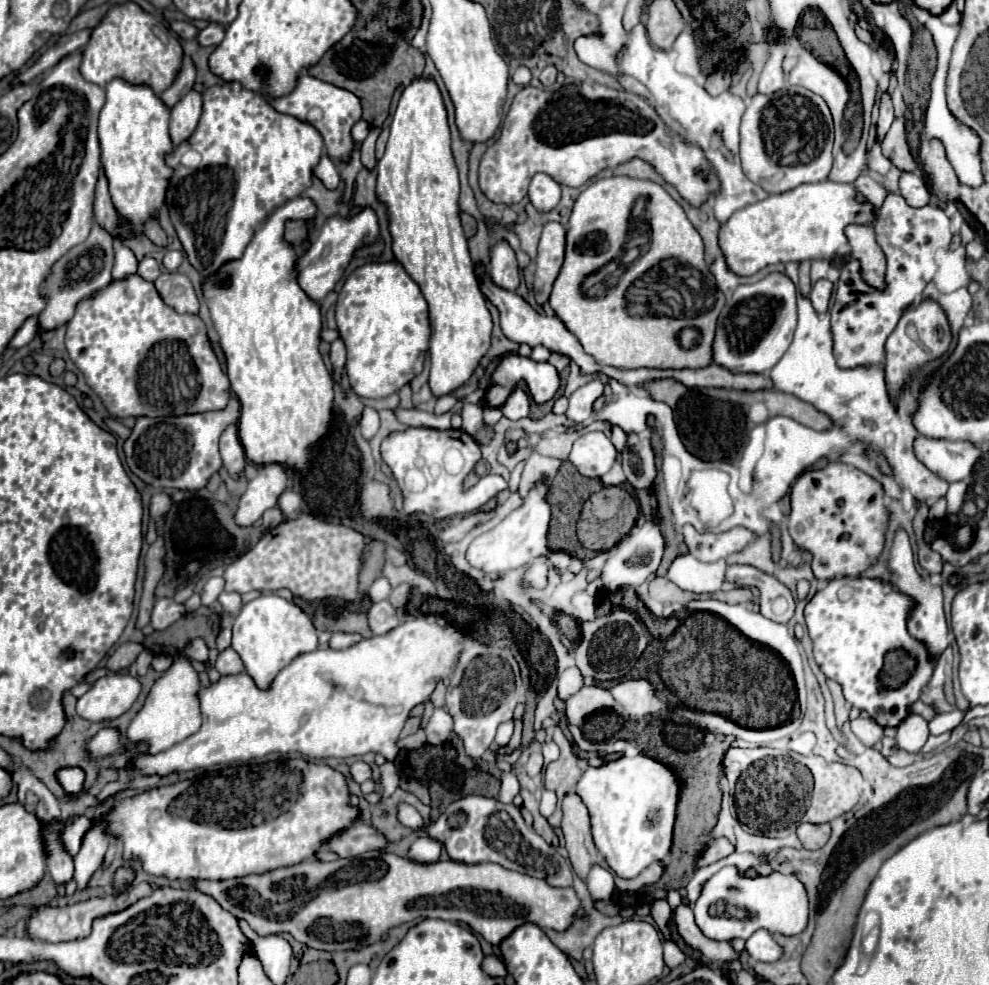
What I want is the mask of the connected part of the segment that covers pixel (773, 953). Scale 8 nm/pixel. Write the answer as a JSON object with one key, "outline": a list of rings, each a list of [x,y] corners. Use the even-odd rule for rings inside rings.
{"outline":[[[757,930],[755,934],[751,934],[747,938],[745,948],[751,958],[761,962],[777,962],[777,958],[781,958],[783,954],[783,948],[773,940],[773,936],[767,930]]]}

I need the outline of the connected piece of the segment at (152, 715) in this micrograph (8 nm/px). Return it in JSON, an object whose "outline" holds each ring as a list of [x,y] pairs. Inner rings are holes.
{"outline":[[[175,658],[173,666],[155,682],[143,710],[133,718],[131,726],[127,728],[125,732],[127,740],[147,742],[149,752],[157,754],[157,752],[167,750],[169,746],[175,746],[187,736],[195,734],[201,726],[201,710],[199,710],[199,700],[197,700],[199,688],[201,688],[201,682],[199,678],[195,678],[195,668],[183,658]]]}

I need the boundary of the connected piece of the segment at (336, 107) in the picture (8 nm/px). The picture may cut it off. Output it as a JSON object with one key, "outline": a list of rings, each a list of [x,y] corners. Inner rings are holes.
{"outline":[[[301,70],[301,74],[297,76],[297,84],[295,88],[285,94],[285,96],[279,96],[279,98],[271,98],[269,100],[271,106],[277,110],[277,112],[283,112],[283,114],[289,114],[301,122],[307,122],[311,124],[323,138],[323,146],[325,146],[325,152],[329,158],[335,158],[335,160],[349,160],[349,154],[353,150],[353,138],[351,138],[351,126],[361,120],[361,104],[359,104],[359,98],[355,94],[351,94],[349,90],[343,90],[343,88],[337,88],[333,84],[327,84],[319,78],[313,78],[309,76],[305,70]],[[313,110],[319,110],[319,118],[313,118]]]}

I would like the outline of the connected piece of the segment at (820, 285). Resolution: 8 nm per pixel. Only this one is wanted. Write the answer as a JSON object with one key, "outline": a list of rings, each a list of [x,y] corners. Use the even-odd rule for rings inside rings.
{"outline":[[[817,280],[811,288],[811,302],[813,302],[813,308],[817,312],[827,312],[829,308],[829,298],[831,298],[831,290],[833,290],[833,284],[829,280]]]}

